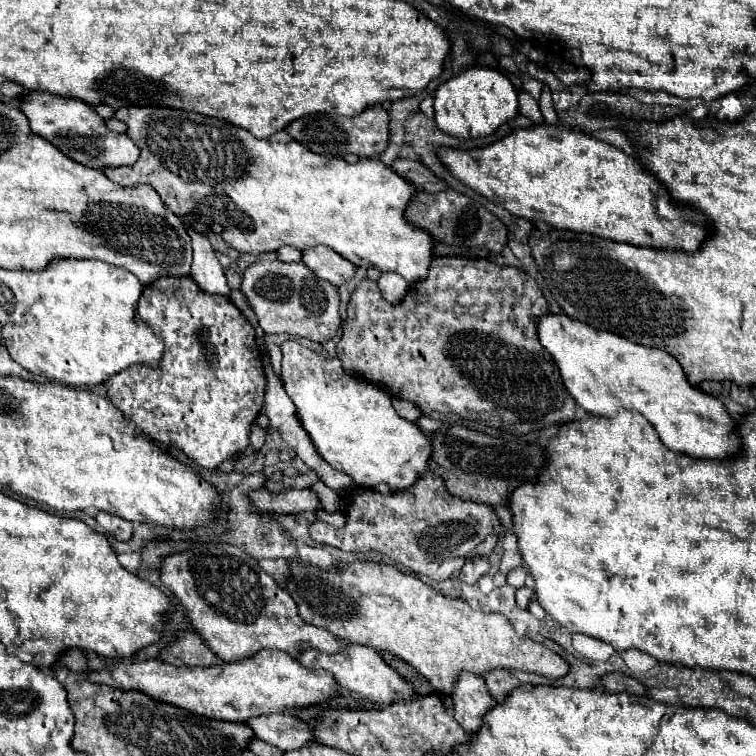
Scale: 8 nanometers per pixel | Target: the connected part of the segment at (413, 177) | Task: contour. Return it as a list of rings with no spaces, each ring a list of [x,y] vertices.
[[[397,159],[393,169],[405,177],[407,181],[411,181],[413,185],[417,185],[419,189],[425,189],[427,193],[439,193],[443,189],[447,189],[447,183],[439,181],[421,161],[415,159]]]

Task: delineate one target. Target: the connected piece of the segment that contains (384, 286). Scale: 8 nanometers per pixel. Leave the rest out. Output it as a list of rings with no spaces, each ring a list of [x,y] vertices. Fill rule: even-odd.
[[[383,273],[383,277],[377,281],[377,285],[379,285],[383,299],[391,305],[403,301],[403,297],[409,291],[409,283],[403,277],[399,277],[397,273]]]

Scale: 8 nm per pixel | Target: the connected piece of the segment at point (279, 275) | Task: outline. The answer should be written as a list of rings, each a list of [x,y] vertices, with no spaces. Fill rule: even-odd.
[[[259,261],[247,267],[243,275],[241,291],[247,295],[249,305],[257,313],[259,327],[271,333],[287,333],[293,337],[305,337],[313,343],[327,343],[341,327],[339,315],[339,289],[331,283],[315,277],[305,263],[283,263],[283,261]]]

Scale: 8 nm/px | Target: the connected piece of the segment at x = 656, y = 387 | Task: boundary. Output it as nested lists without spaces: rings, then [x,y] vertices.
[[[547,315],[539,319],[539,341],[553,355],[557,367],[561,369],[563,383],[567,391],[575,397],[575,401],[595,417],[615,417],[619,409],[635,409],[639,411],[655,429],[661,443],[675,453],[683,453],[689,457],[701,459],[727,459],[735,457],[741,451],[741,441],[735,437],[739,421],[729,415],[727,407],[713,395],[691,387],[685,371],[677,363],[675,357],[667,355],[661,349],[651,349],[643,345],[635,345],[615,333],[603,333],[583,325],[581,321],[569,319],[567,315]]]

